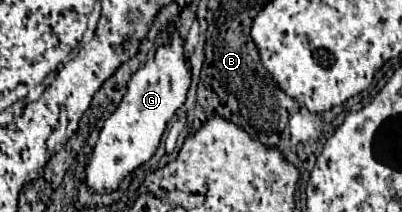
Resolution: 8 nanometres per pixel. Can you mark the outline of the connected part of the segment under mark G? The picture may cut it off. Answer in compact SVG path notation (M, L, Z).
M172 21L170 25L160 29L160 35L156 37L152 51L148 53L146 63L130 77L124 99L106 119L100 131L86 177L86 183L96 193L114 191L132 169L146 163L154 155L168 119L186 101L190 79L192 69L190 61L184 55L184 39L178 35L176 23Z

